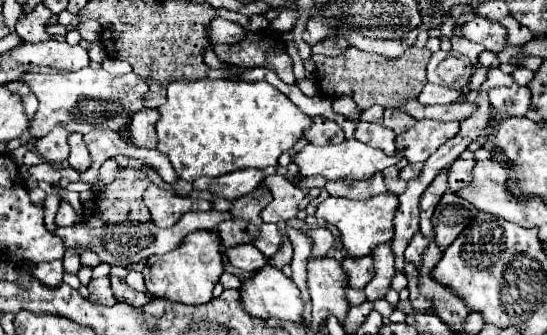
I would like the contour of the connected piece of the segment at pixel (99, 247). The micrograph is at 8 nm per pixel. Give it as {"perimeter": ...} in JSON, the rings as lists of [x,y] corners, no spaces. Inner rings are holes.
{"perimeter":[[[189,211],[185,213],[173,227],[167,227],[167,229],[157,229],[153,223],[125,223],[125,225],[109,225],[109,227],[103,227],[103,229],[95,229],[93,233],[87,231],[85,225],[79,225],[79,227],[57,227],[55,229],[55,235],[61,237],[61,241],[71,247],[75,253],[79,253],[79,247],[87,247],[93,243],[91,251],[95,251],[99,255],[99,259],[103,263],[109,263],[109,265],[121,265],[121,267],[127,267],[131,263],[137,263],[141,259],[147,259],[151,253],[155,255],[161,255],[161,253],[167,253],[171,249],[175,249],[177,245],[181,245],[183,237],[191,231],[197,231],[197,229],[215,229],[221,221],[229,219],[229,213],[219,213],[219,211],[205,211],[205,213],[199,213],[199,211]]]}

